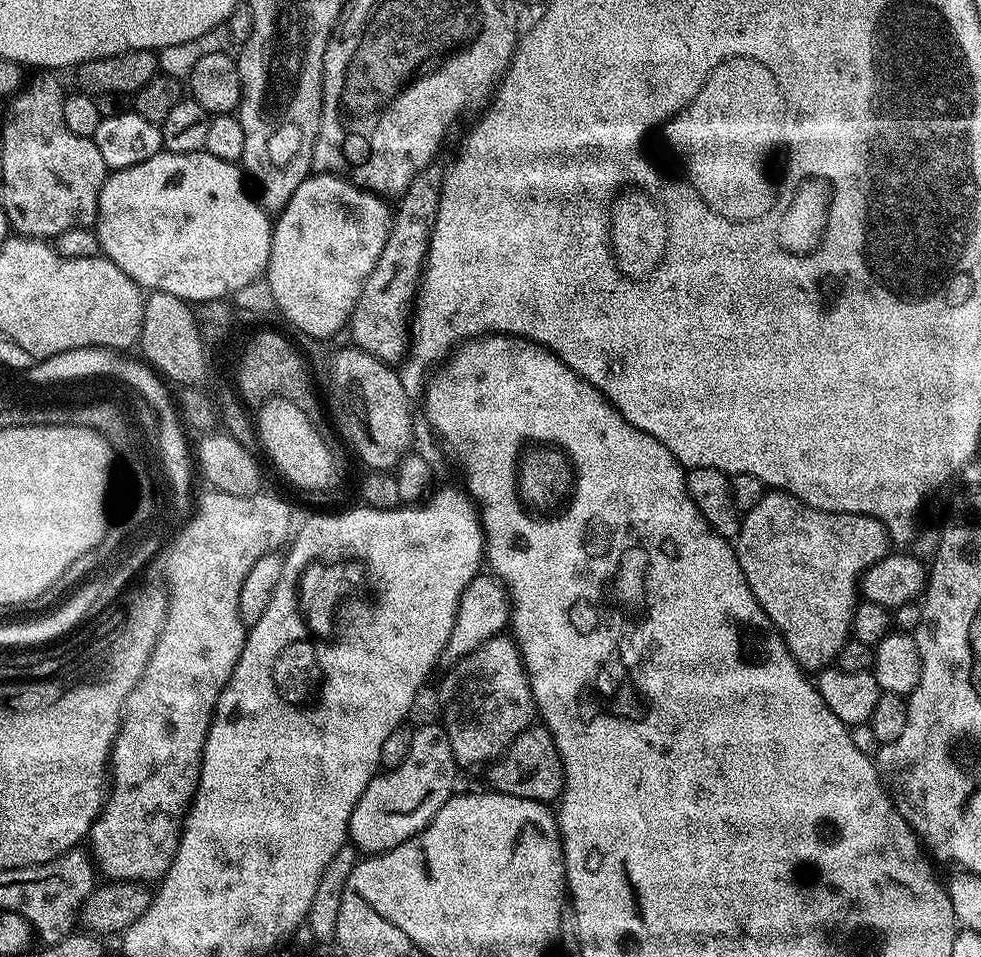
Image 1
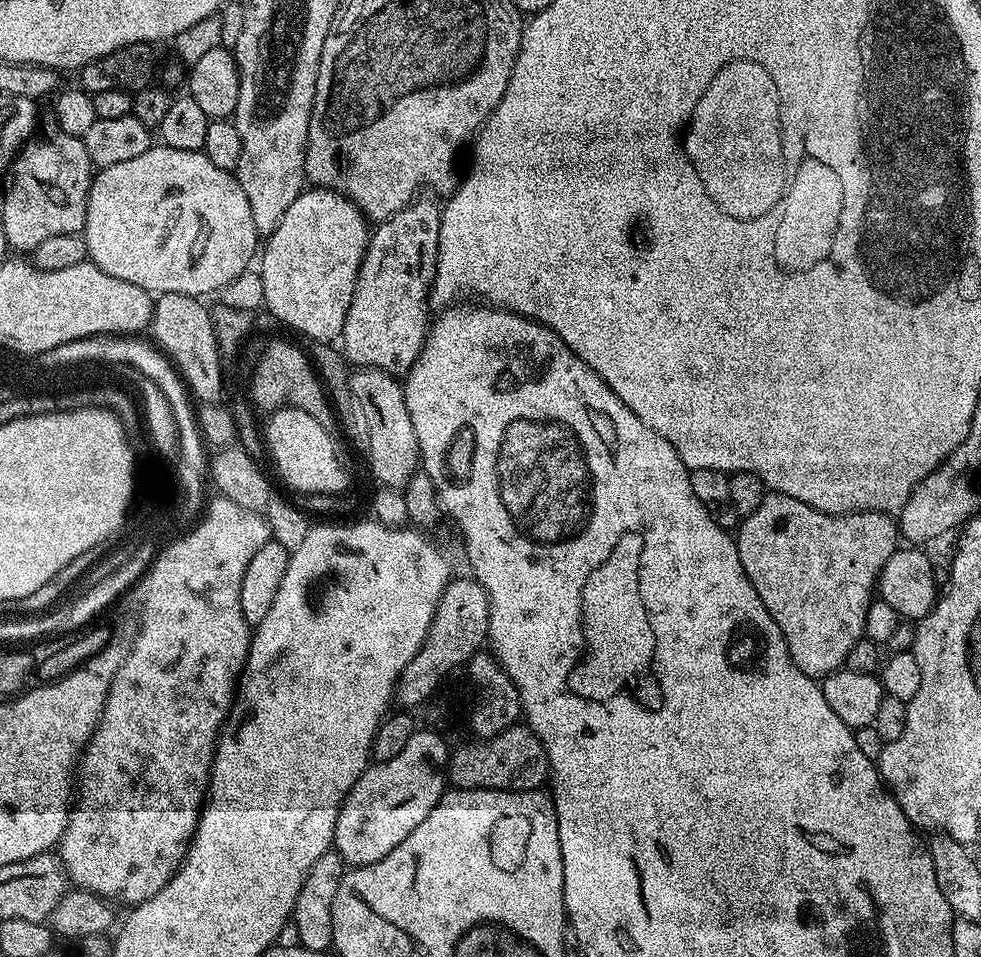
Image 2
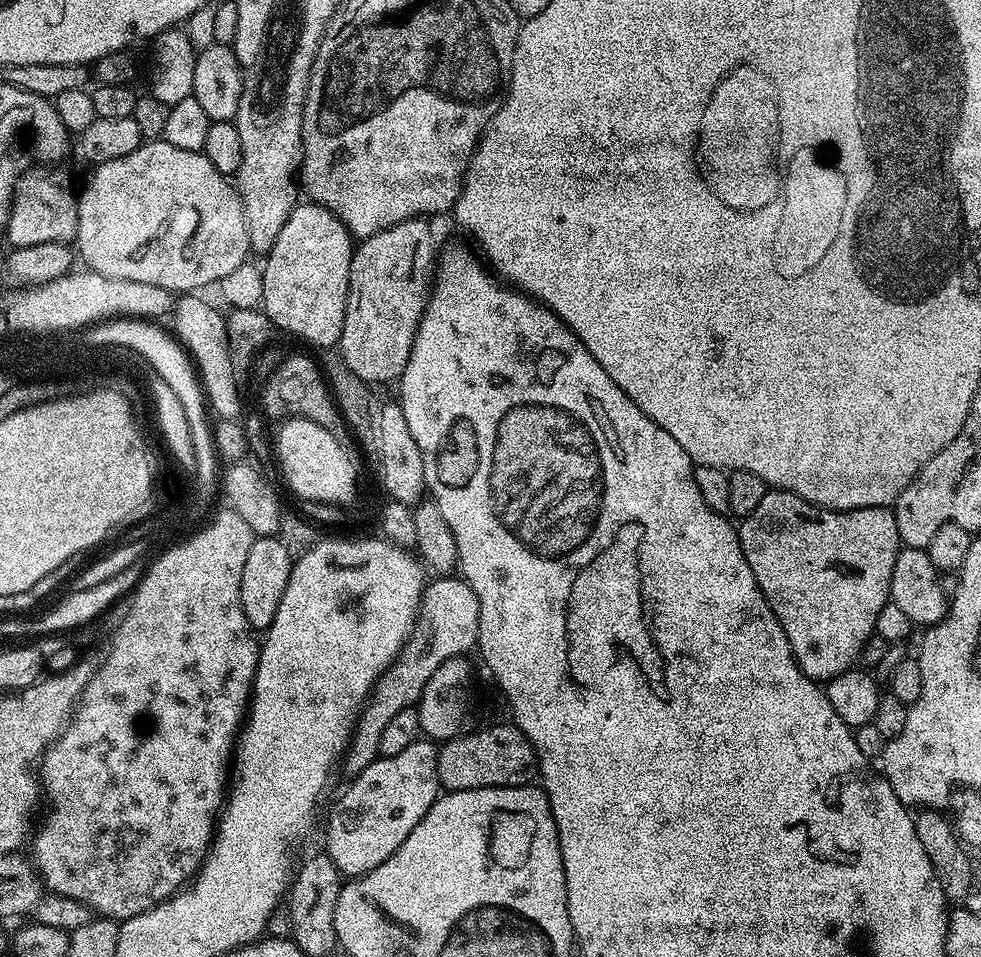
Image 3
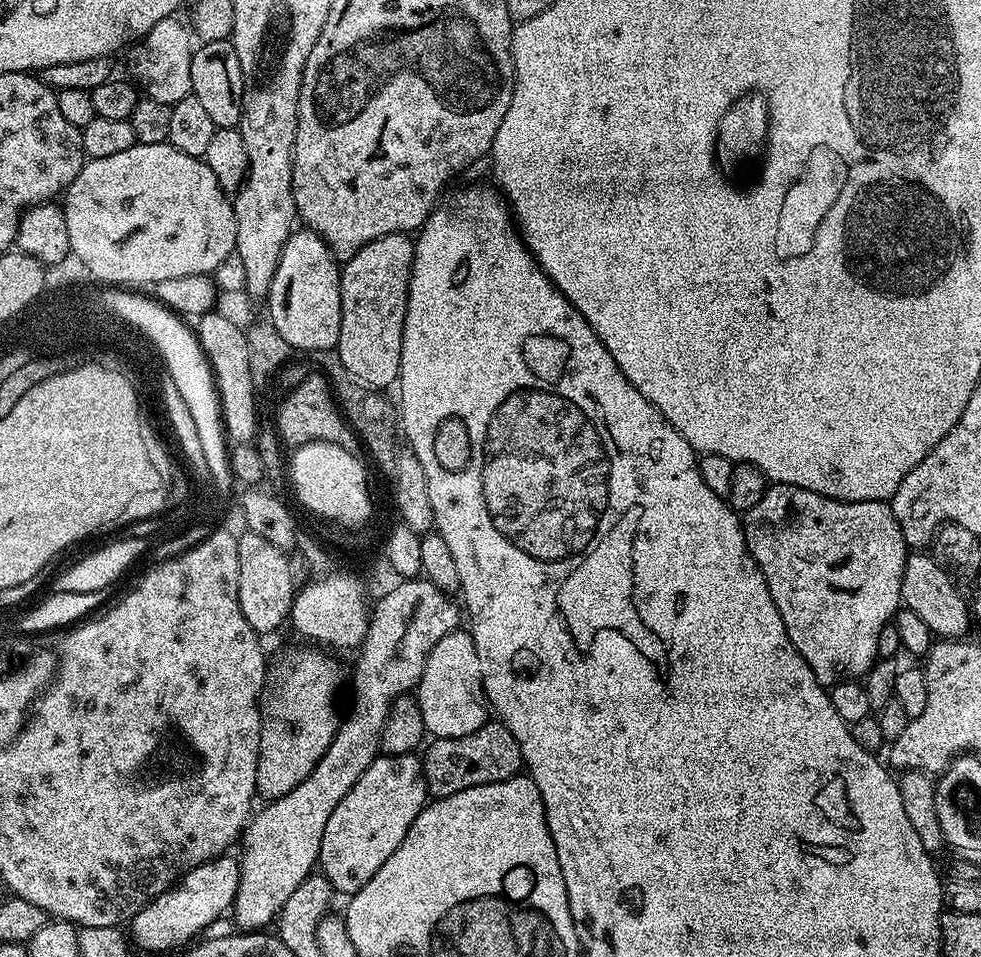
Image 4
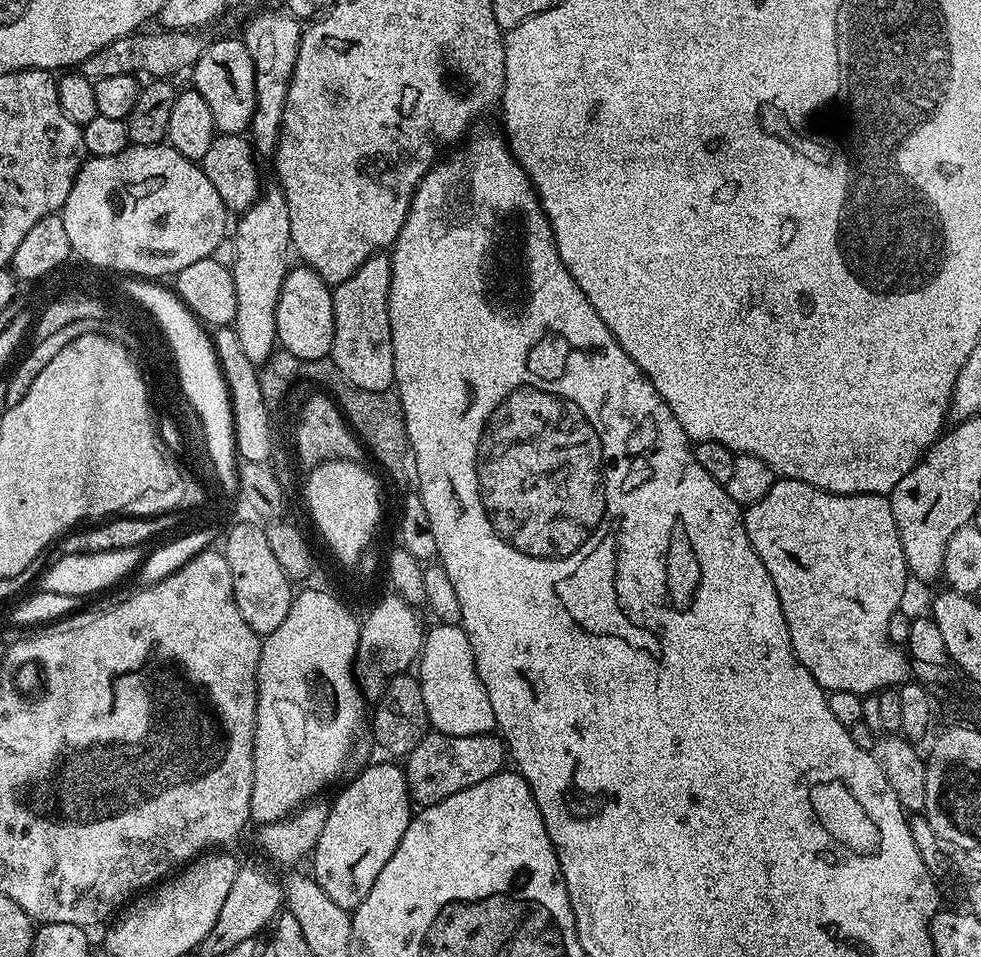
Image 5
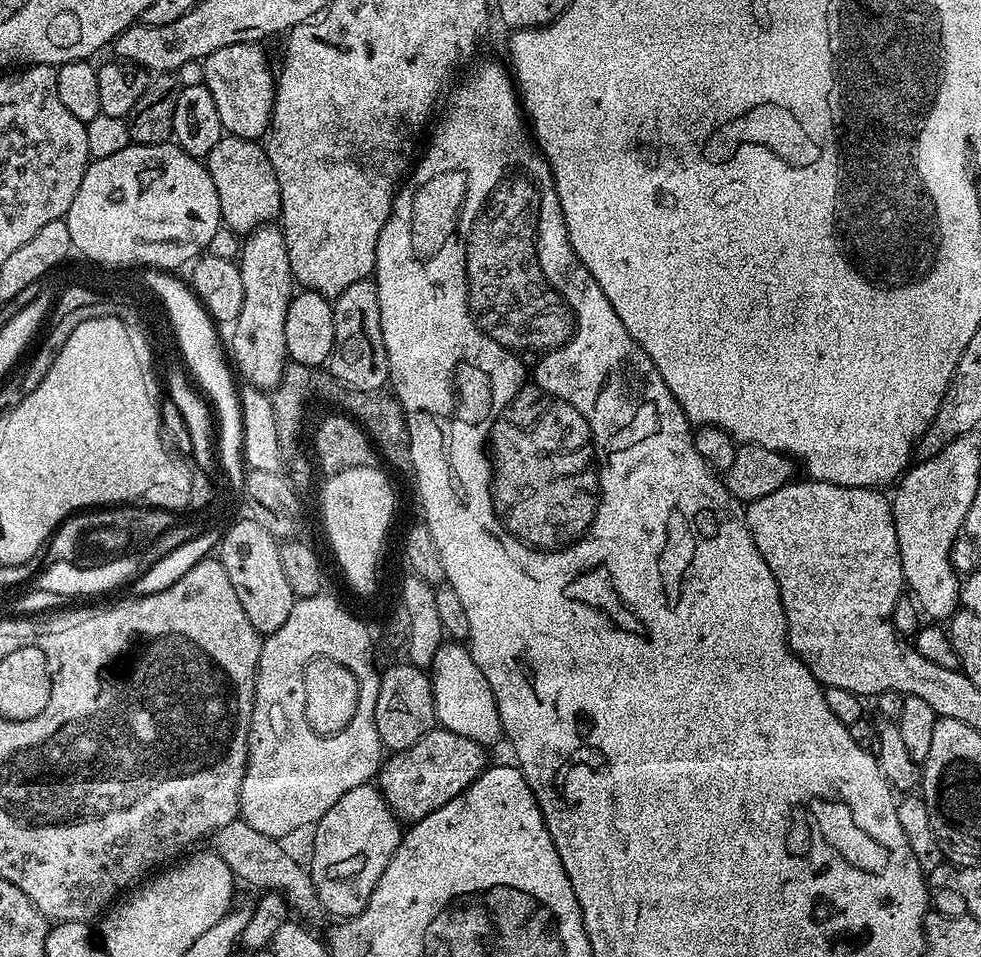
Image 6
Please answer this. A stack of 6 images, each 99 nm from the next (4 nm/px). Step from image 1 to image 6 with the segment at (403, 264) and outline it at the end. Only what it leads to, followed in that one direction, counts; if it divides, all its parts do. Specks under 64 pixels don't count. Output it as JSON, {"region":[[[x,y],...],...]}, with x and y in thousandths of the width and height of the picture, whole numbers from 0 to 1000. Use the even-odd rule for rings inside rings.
{"region":[[[376,290],[353,299],[347,309],[341,310],[340,362],[334,374],[333,387],[339,395],[356,406],[385,409],[397,400],[393,357],[389,357],[389,328],[385,324],[385,307],[382,292]]]}

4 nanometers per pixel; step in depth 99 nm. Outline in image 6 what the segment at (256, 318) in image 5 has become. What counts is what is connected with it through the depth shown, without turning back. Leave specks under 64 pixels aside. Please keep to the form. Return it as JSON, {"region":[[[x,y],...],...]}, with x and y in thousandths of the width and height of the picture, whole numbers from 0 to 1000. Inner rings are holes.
{"region":[[[277,232],[262,238],[248,252],[243,275],[247,290],[247,328],[243,328],[235,344],[234,372],[243,389],[245,383],[244,392],[249,392],[256,404],[277,408],[295,378],[292,324],[300,308],[300,289],[288,241]]]}

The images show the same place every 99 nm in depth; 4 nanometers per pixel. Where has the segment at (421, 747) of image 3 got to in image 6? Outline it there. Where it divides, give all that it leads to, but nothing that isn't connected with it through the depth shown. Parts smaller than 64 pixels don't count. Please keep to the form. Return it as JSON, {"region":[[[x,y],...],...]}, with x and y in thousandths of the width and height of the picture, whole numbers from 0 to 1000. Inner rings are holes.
{"region":[[[376,817],[353,825],[353,830],[322,858],[320,868],[316,910],[327,950],[346,959],[364,957],[377,943],[377,934],[381,934],[389,909],[398,905],[398,897],[402,897],[406,888],[409,858],[396,843],[391,829],[382,818]]]}

